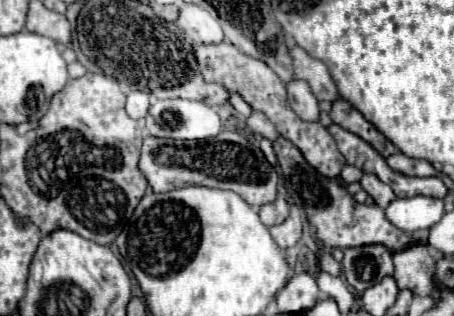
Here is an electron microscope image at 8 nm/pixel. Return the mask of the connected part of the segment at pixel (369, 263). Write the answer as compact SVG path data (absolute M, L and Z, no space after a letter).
M383 245L355 247L345 249L343 253L343 277L347 285L359 295L363 295L369 285L377 285L381 277L393 275L393 257Z

